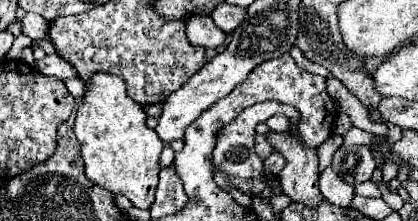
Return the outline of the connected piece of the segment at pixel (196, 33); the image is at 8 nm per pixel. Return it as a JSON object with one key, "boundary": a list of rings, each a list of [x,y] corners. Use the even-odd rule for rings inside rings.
{"boundary":[[[191,16],[187,20],[187,38],[195,46],[217,48],[225,42],[227,34],[211,20],[211,16]]]}

